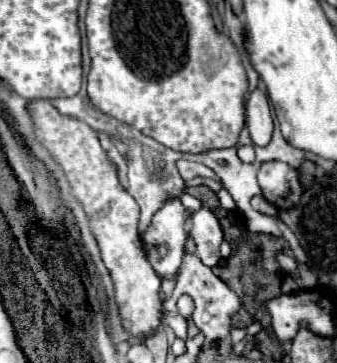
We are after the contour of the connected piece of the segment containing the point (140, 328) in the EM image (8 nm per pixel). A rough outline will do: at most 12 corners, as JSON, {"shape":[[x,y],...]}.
{"shape":[[45,99],[29,111],[89,215],[125,329],[151,335],[161,279],[139,207],[97,133]]}

